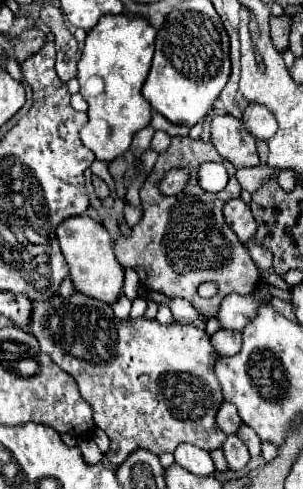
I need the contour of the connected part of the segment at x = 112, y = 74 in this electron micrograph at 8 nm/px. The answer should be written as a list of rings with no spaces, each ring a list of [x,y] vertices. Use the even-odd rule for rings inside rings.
[[[102,16],[98,24],[88,32],[82,58],[78,62],[78,82],[82,86],[80,94],[88,102],[88,124],[80,130],[80,140],[86,148],[94,152],[98,160],[112,162],[122,156],[130,144],[134,134],[150,124],[152,108],[148,100],[140,94],[140,88],[148,76],[152,54],[154,54],[154,38],[156,30],[146,18],[138,16]],[[90,76],[98,76],[104,82],[104,90],[98,96],[88,96],[84,86]]]

